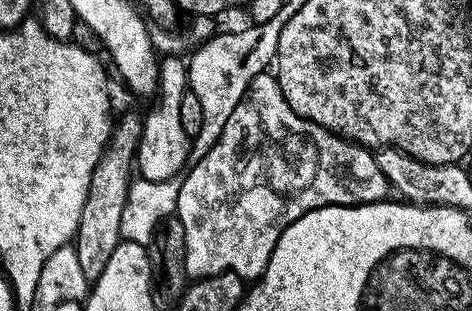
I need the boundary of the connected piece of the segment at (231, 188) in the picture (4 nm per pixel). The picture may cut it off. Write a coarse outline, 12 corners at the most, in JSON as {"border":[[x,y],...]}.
{"border":[[264,71],[182,177],[192,281],[254,282],[281,234],[330,204],[376,204],[374,155],[325,128],[313,188],[269,160]]}

